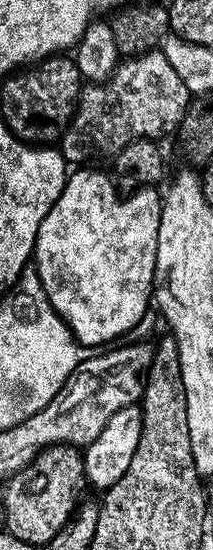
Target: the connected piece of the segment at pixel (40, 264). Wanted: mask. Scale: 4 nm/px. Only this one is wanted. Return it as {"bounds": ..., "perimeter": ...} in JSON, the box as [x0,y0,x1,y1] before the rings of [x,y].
{"bounds":[31,168,163,348],"perimeter":[[[89,168],[74,169],[77,171],[66,177],[59,200],[55,200],[51,212],[43,216],[31,262],[51,308],[69,325],[78,343],[85,348],[105,348],[124,339],[121,337],[128,330],[140,324],[149,306],[151,310],[151,299],[155,294],[155,248],[159,240],[163,198],[153,188],[134,190],[128,196],[122,196],[108,177],[105,179],[97,170],[85,169]]]}

